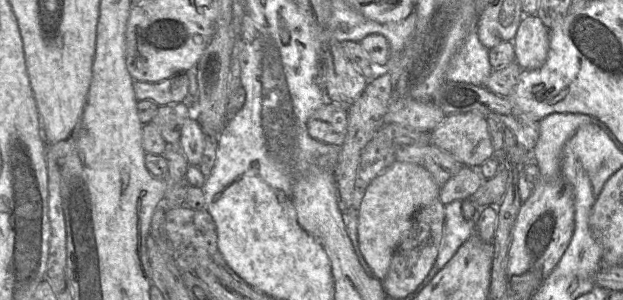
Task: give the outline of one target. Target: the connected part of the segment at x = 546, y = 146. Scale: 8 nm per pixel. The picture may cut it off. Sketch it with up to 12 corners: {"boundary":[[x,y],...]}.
{"boundary":[[577,113],[540,121],[533,154],[543,181],[560,183],[564,145],[580,126]]}

